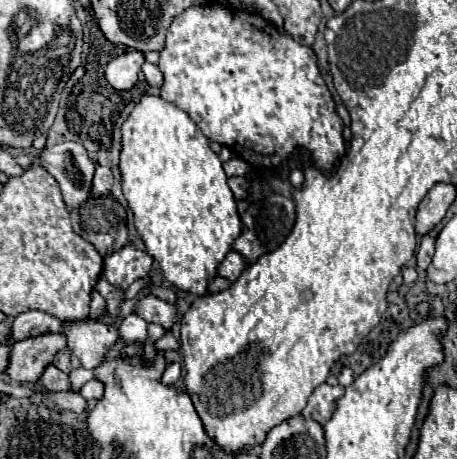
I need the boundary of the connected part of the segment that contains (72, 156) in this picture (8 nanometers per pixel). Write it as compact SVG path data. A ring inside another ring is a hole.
M66 141L46 147L40 161L48 161L48 173L58 181L68 211L88 199L90 181L96 163L80 141Z

